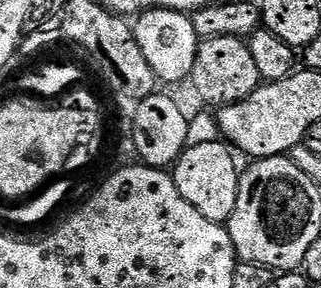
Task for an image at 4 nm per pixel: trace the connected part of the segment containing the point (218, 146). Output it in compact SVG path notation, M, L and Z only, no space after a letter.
M225 142L205 143L199 147L190 147L172 167L174 184L176 189L180 189L184 201L188 201L188 205L196 205L196 209L200 209L208 221L223 225L229 224L236 209L242 180L240 166L234 160L233 153L235 154Z

